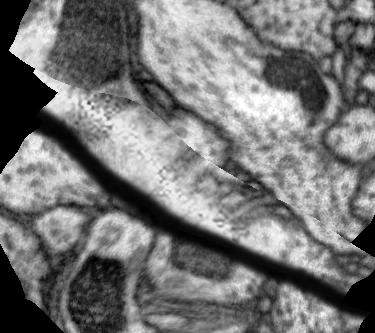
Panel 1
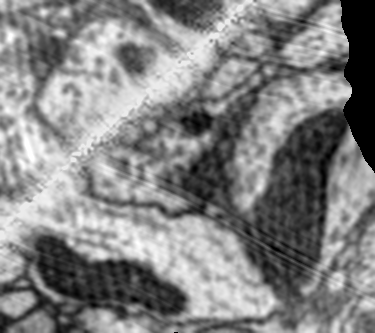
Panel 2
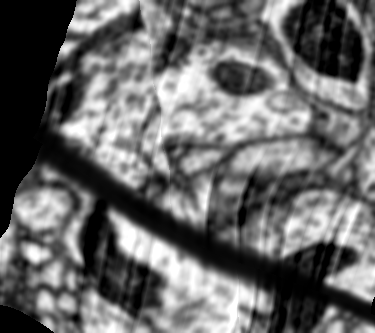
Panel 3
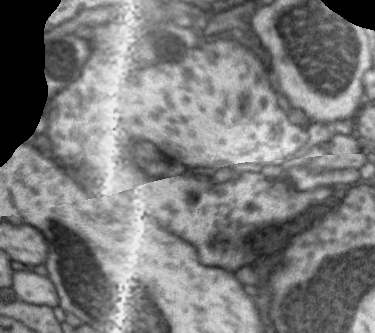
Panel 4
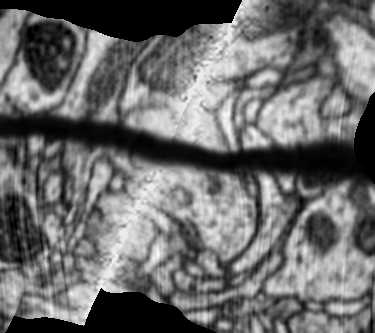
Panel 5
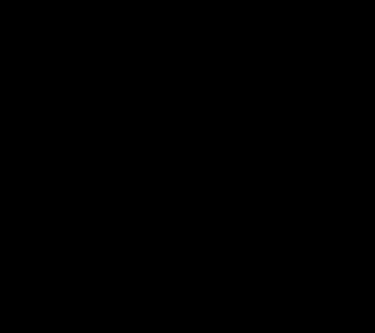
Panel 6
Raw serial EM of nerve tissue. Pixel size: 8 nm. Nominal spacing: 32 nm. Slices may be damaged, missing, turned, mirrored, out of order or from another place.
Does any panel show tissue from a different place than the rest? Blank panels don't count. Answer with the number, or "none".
5

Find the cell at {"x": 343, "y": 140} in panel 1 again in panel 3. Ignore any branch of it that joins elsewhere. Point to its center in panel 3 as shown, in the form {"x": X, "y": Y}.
{"x": 42, "y": 209}

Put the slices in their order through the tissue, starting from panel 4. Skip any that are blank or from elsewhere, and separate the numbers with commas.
4, 2, 3, 1

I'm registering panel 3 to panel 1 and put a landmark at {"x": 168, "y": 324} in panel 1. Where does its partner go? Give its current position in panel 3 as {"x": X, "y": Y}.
{"x": 257, "y": 23}

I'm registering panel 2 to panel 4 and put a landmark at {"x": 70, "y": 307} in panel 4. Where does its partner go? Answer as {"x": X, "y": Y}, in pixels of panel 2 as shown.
{"x": 63, "y": 302}

